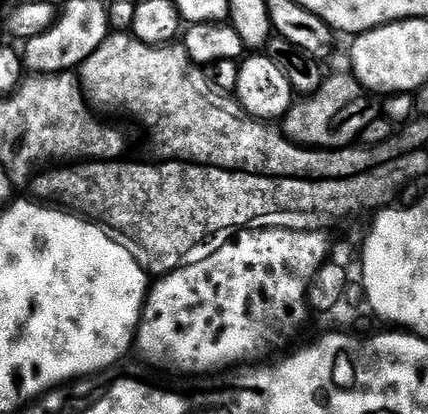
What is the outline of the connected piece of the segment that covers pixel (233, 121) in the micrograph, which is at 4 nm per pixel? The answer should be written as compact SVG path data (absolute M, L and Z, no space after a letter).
M112 33L108 35L107 40L100 45L97 49L97 53L93 53L83 62L83 66L78 68L77 75L81 80L81 91L85 96L86 102L90 104L92 108L108 107L111 111L124 111L125 114L132 115L132 117L151 134L151 143L155 146L156 153L159 154L156 156L163 161L200 163L206 167L220 167L226 171L253 173L254 175L264 175L265 177L273 177L274 179L352 179L367 171L365 169L365 159L363 159L363 145L338 147L332 151L325 151L318 147L300 147L298 144L292 143L278 126L272 125L267 121L260 121L248 117L241 110L238 102L236 102L234 98L228 97L228 99L226 99L225 96L218 95L218 93L211 88L211 83L207 80L207 75L203 71L206 70L204 70L200 64L192 63L189 53L183 48L182 42L176 41L165 47L150 47L130 33Z

